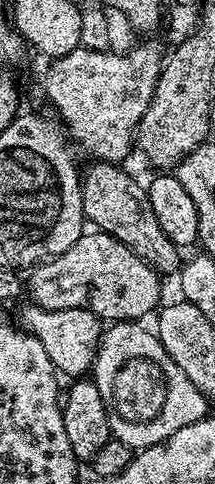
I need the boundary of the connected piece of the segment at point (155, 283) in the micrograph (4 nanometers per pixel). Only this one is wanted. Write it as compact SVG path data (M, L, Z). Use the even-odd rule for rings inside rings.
M97 230L91 233L91 236L84 234L72 242L64 254L51 256L29 273L29 299L39 308L48 310L88 308L103 322L141 321L141 316L153 313L159 307L158 299L162 296L162 284L158 281L160 273L116 237Z

